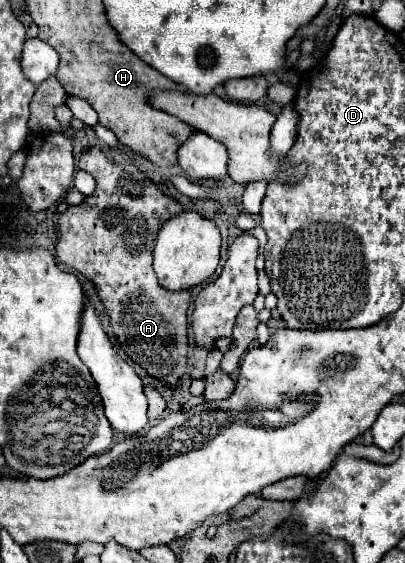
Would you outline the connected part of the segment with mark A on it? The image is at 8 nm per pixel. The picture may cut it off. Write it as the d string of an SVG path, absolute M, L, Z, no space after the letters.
M88 148L78 160L78 168L86 170L96 178L96 190L92 196L84 198L84 202L80 202L78 206L70 206L66 212L60 214L62 238L56 244L56 258L94 282L98 296L110 316L112 332L122 350L132 358L132 362L140 364L148 376L162 380L168 388L178 388L188 364L186 310L190 302L190 292L172 292L158 284L152 268L152 250L162 224L172 216L180 214L182 206L176 200L164 196L156 188L156 184L146 180L144 174L132 164L110 162L100 148Z

